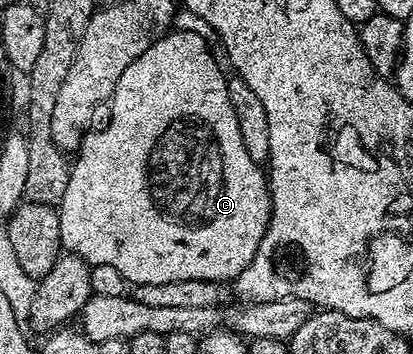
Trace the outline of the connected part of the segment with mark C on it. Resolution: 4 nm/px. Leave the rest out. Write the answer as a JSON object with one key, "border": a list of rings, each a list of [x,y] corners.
{"border":[[[169,31],[161,40],[155,41],[149,47],[149,51],[145,51],[145,55],[141,55],[137,59],[133,59],[133,63],[129,63],[129,67],[125,67],[125,75],[121,75],[121,79],[117,79],[117,87],[115,94],[112,95],[109,108],[111,108],[111,118],[107,121],[104,129],[96,128],[94,131],[88,132],[83,138],[83,142],[79,144],[77,156],[74,158],[71,166],[71,174],[69,175],[69,187],[65,187],[65,195],[58,203],[59,218],[61,219],[61,243],[63,249],[68,254],[75,254],[86,261],[88,265],[108,265],[109,267],[117,267],[117,271],[121,271],[121,275],[132,286],[144,285],[145,283],[177,283],[177,279],[205,279],[206,281],[221,281],[224,283],[234,282],[237,275],[241,275],[241,271],[245,271],[245,267],[249,267],[249,263],[253,263],[253,255],[257,255],[257,247],[261,247],[261,239],[267,230],[267,224],[271,218],[271,191],[269,188],[269,177],[265,172],[264,166],[260,162],[249,159],[249,151],[245,151],[245,142],[241,140],[241,127],[237,127],[237,115],[233,111],[233,103],[229,99],[229,91],[227,90],[228,78],[223,77],[223,73],[219,70],[217,62],[211,58],[211,49],[207,46],[207,41],[199,33],[175,33]]]}

